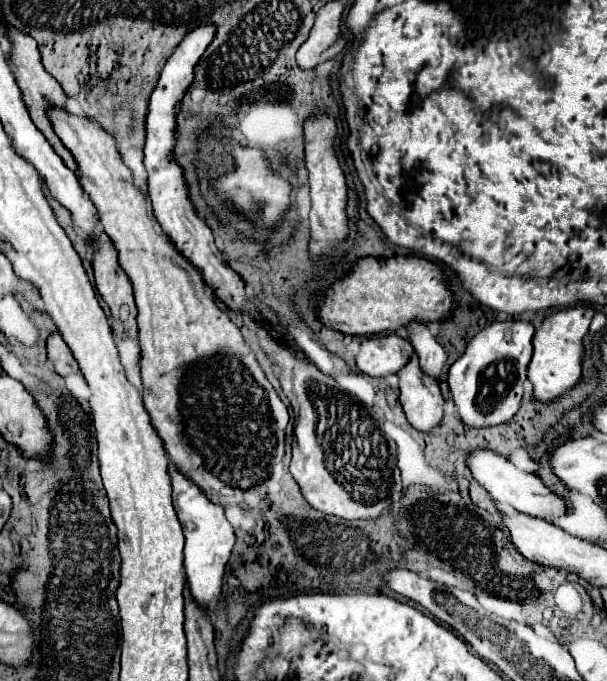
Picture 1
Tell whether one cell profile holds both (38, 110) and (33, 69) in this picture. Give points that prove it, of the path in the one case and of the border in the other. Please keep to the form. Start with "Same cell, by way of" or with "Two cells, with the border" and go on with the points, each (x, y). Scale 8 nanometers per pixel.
Same cell, by way of (37, 98)

